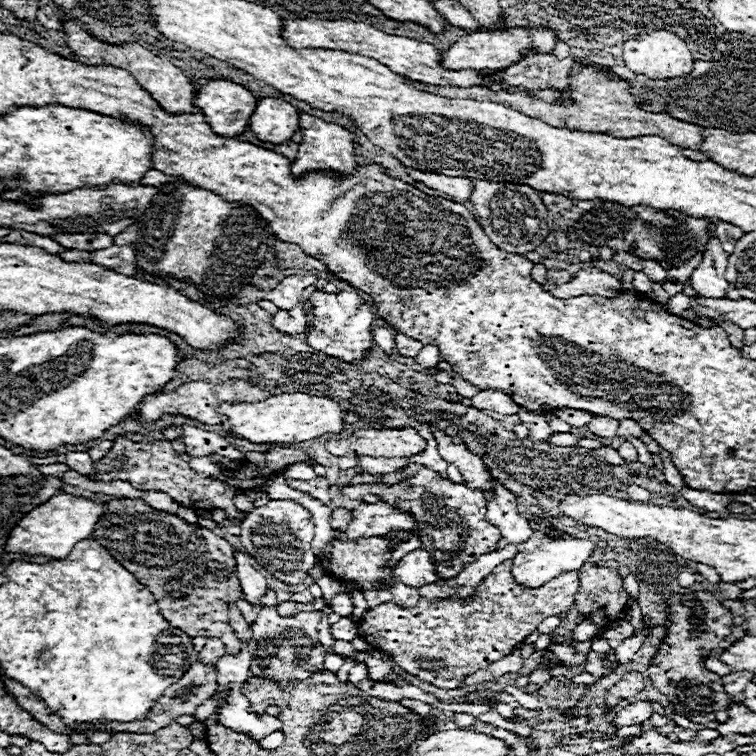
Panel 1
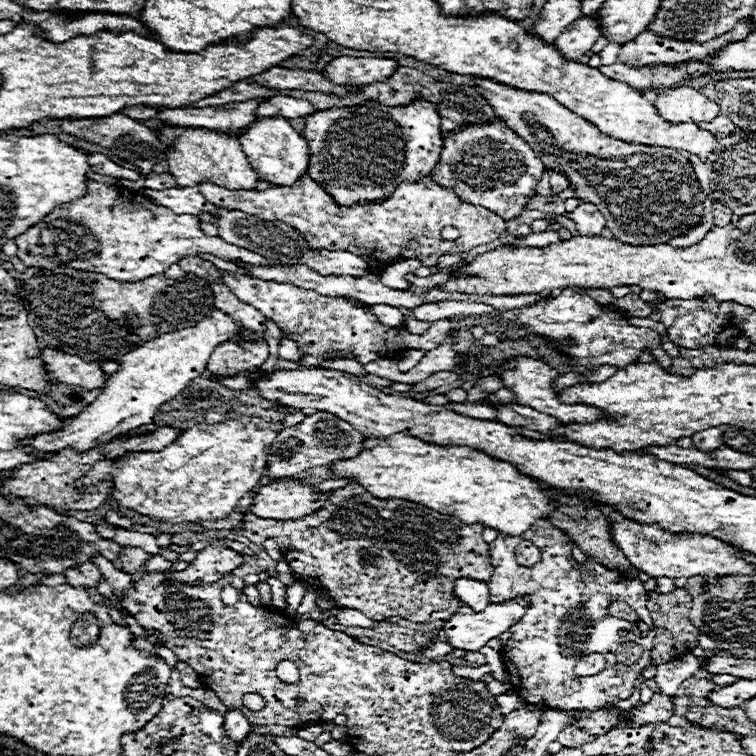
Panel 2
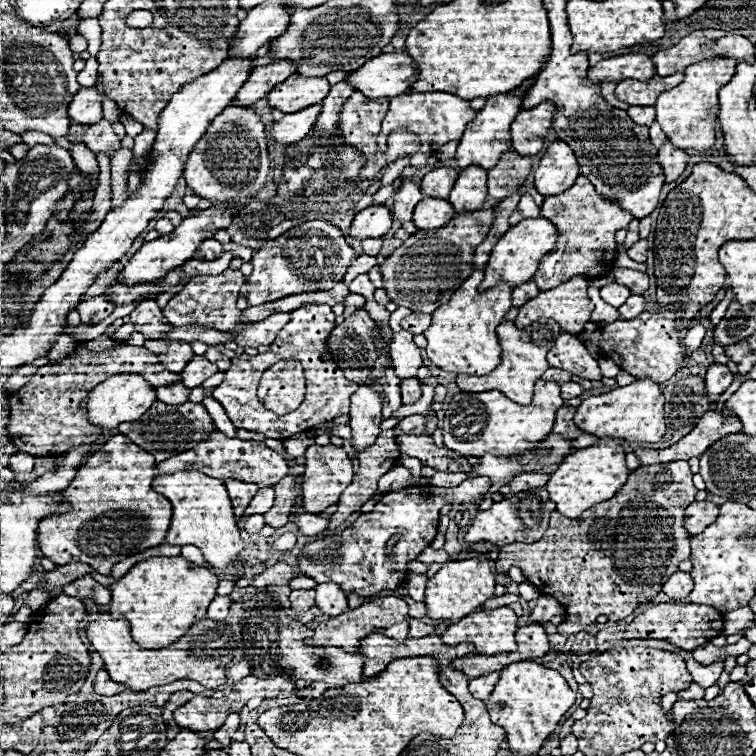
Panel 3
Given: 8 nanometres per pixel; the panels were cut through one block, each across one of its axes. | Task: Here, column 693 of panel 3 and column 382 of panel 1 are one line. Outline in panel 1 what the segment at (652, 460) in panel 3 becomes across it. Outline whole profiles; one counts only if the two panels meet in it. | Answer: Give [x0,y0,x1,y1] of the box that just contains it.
[326,428,426,458]

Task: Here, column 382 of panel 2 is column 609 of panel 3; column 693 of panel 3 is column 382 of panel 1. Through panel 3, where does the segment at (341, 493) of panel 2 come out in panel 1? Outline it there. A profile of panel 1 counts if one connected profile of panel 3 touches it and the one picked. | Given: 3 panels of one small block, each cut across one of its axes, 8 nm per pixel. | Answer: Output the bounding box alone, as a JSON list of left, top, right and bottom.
[360,464,500,580]

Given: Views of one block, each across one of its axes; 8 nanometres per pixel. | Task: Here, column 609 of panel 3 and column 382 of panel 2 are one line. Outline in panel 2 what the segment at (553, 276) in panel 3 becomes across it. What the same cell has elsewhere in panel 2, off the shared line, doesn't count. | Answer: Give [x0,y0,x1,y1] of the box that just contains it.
[200,176,506,274]

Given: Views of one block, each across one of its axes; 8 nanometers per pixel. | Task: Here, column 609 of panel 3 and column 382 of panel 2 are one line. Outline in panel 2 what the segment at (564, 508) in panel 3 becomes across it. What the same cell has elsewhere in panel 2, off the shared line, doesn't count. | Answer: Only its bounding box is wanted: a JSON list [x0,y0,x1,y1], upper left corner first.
[330,434,558,536]

